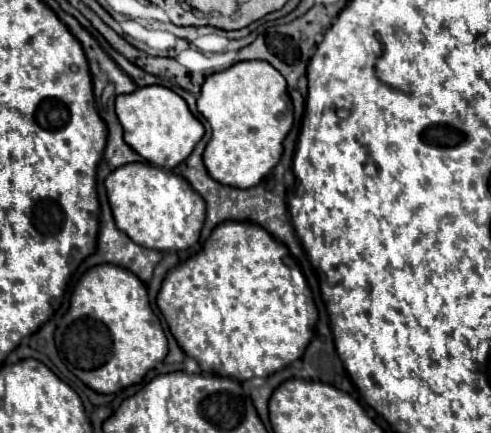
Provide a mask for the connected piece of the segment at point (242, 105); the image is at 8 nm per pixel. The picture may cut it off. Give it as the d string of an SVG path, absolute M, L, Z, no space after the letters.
M242 61L232 65L226 71L210 75L200 91L196 109L212 127L212 137L204 149L206 171L210 171L212 179L218 183L226 183L228 187L254 187L258 185L280 161L284 153L284 139L292 127L292 101L286 89L286 79L266 61Z

